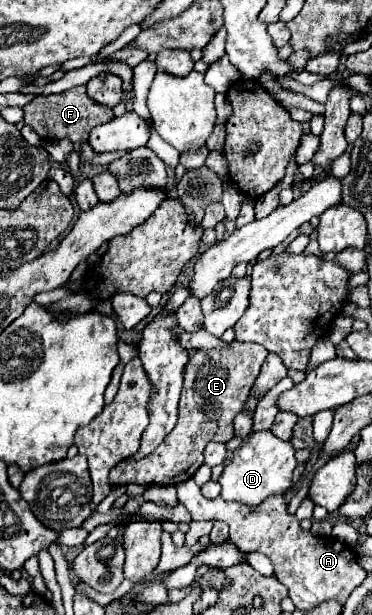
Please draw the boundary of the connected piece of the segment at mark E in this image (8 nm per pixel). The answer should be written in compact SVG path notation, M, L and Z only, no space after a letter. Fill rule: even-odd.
M232 341L220 351L194 351L184 367L184 389L180 397L178 423L164 437L164 441L144 459L120 461L110 471L112 485L178 485L190 479L204 463L202 451L210 441L222 441L224 429L234 429L232 421L246 403L252 383L256 381L260 367L268 351L256 343Z

